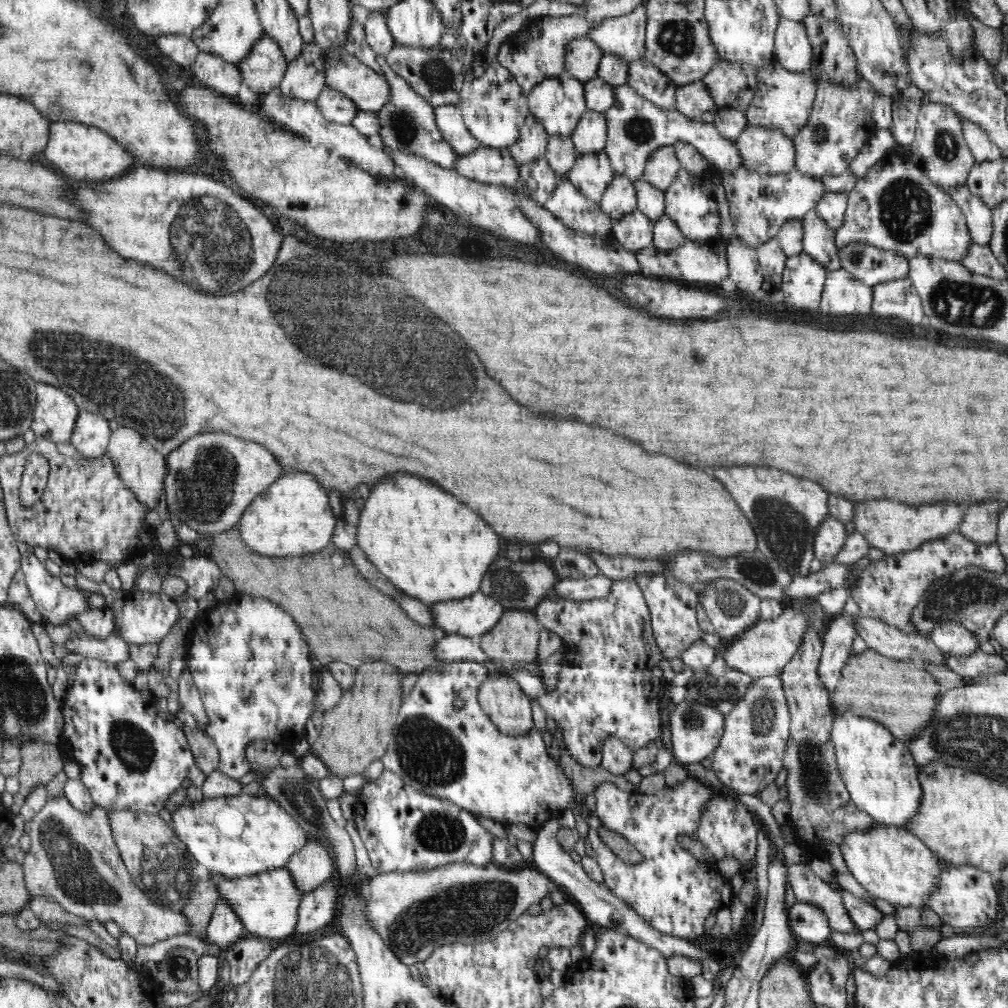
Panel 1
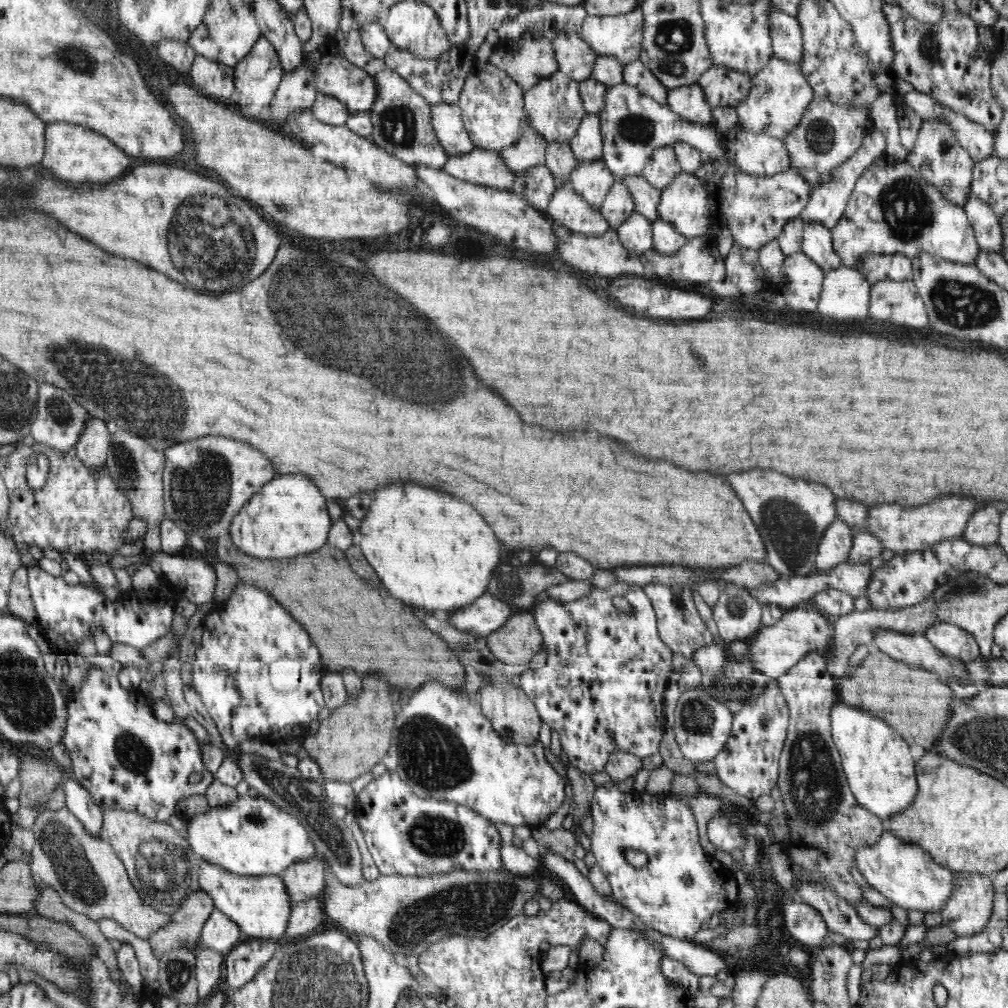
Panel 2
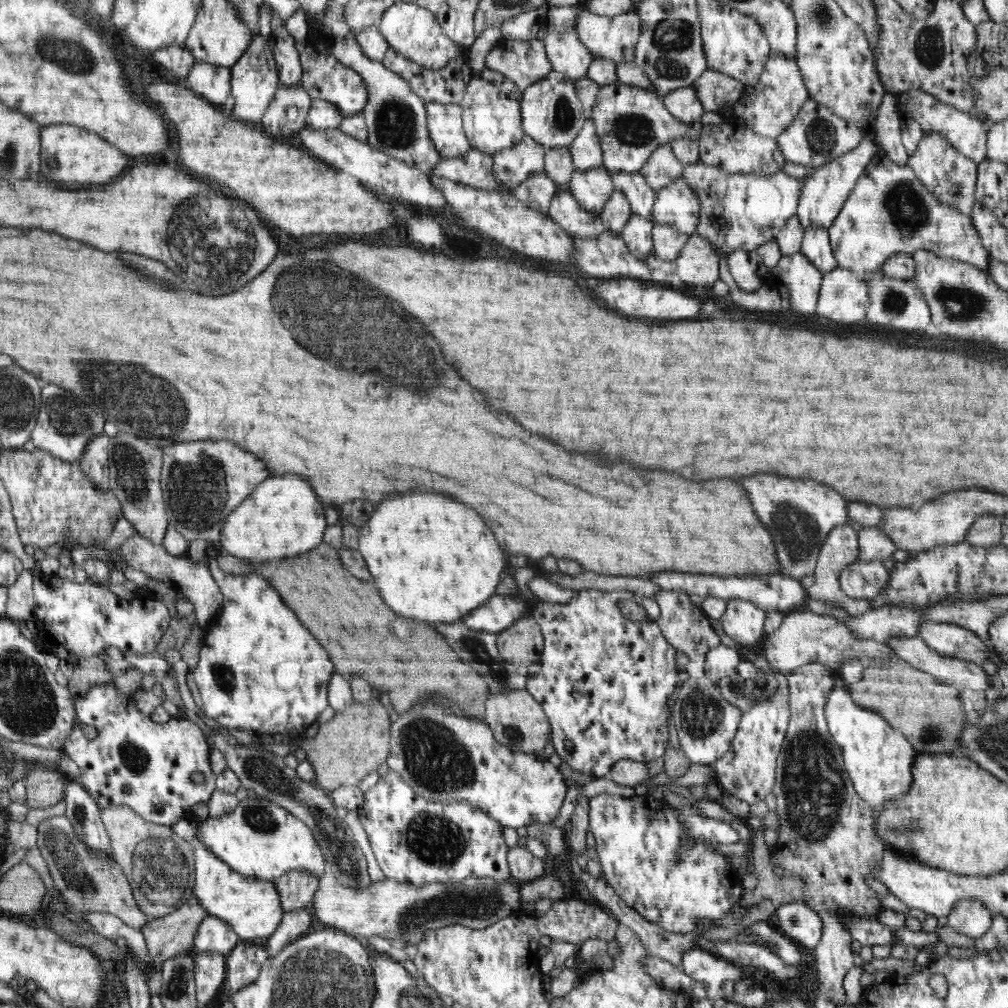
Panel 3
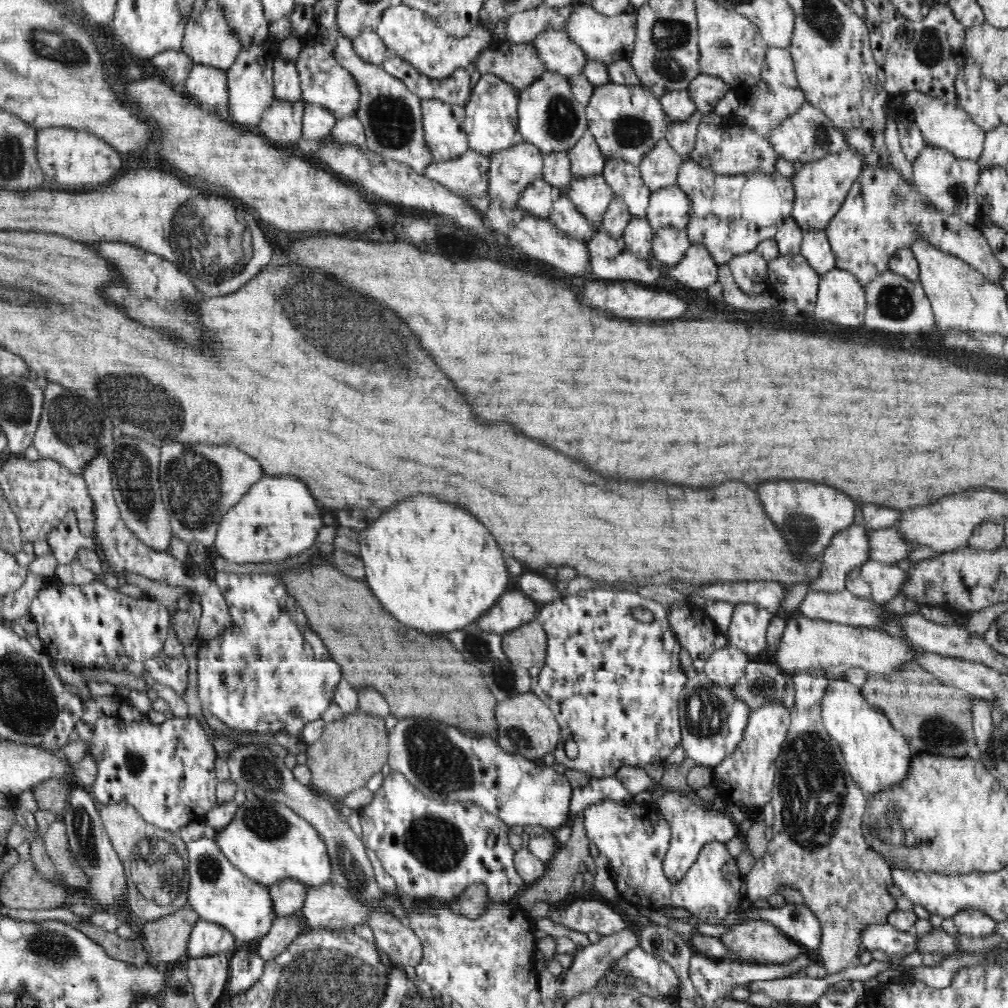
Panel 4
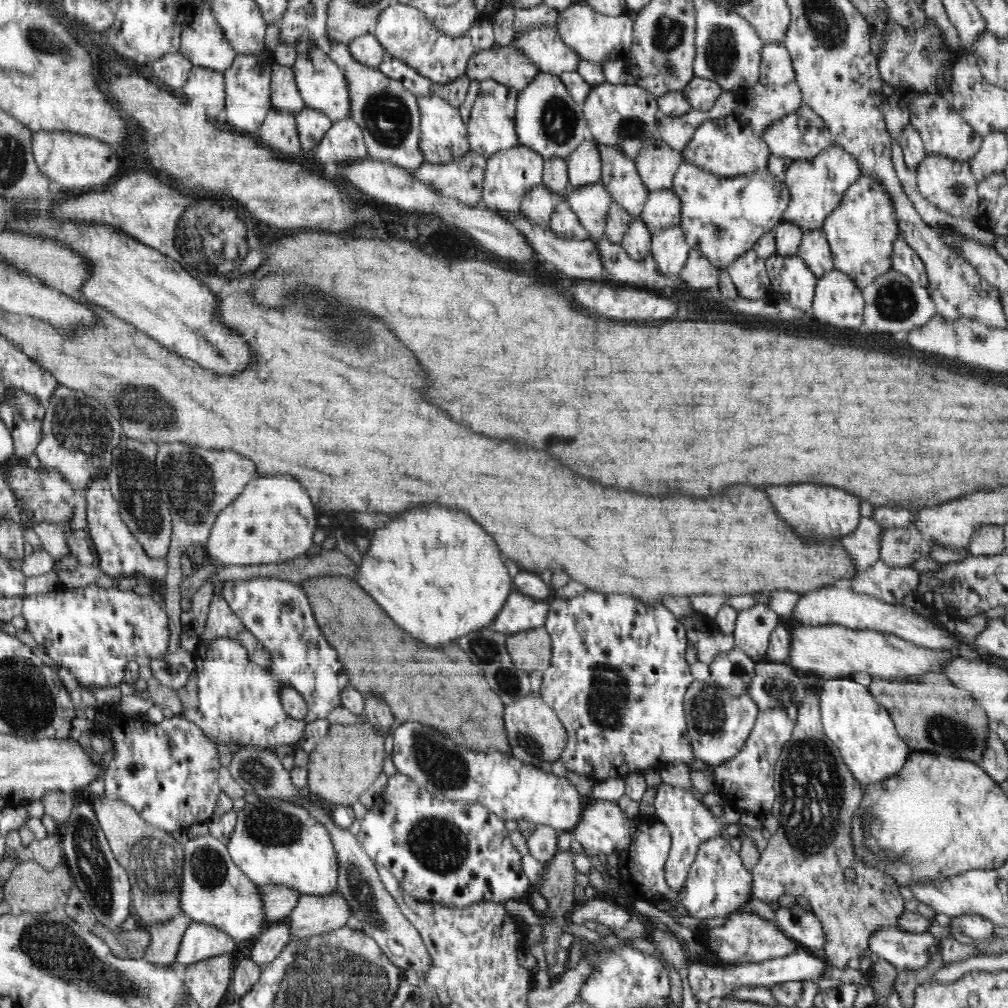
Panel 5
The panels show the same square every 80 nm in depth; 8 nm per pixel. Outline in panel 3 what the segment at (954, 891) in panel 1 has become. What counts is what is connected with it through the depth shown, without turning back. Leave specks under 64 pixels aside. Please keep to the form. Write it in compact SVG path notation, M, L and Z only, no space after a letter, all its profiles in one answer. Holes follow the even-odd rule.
M962 900L948 916L948 925L970 938L978 938L987 933L992 926L993 915L986 905L978 900Z

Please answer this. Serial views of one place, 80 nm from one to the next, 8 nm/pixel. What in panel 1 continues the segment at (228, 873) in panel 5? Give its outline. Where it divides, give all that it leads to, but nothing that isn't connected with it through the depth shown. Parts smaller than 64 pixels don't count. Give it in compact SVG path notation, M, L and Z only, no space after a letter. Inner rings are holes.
M284 866L283 869L272 870L267 873L260 873L248 877L241 877L236 879L224 879L222 875L210 875L209 873L205 873L204 875L209 875L210 880L214 883L214 886L217 886L218 894L221 895L220 901L224 901L225 904L228 904L229 909L233 911L233 913L239 918L244 926L245 933L247 936L254 936L260 937L261 939L271 939L271 938L286 938L286 936L290 936L295 932L297 926L297 919L298 919L298 906L300 906L300 900L303 899L303 894L301 894L300 890L297 890L297 887L294 886L293 877L289 874L289 869L287 866Z

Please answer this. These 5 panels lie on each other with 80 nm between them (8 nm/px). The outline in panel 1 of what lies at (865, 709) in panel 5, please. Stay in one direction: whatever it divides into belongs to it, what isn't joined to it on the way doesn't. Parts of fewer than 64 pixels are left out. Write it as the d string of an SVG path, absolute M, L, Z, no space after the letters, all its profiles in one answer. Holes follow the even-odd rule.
M852 711L844 716L833 716L831 741L836 749L836 762L840 776L848 789L852 802L883 826L904 827L920 806L922 789L918 768L910 750L894 738L886 726L854 716Z

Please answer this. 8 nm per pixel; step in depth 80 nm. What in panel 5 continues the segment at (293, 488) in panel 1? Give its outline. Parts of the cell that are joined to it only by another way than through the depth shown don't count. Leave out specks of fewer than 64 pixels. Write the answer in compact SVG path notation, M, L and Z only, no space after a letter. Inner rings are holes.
M260 474L218 514L210 528L206 550L222 564L236 564L236 570L248 568L248 564L283 563L306 553L312 546L312 537L319 528L316 520L316 508L300 482L282 475Z

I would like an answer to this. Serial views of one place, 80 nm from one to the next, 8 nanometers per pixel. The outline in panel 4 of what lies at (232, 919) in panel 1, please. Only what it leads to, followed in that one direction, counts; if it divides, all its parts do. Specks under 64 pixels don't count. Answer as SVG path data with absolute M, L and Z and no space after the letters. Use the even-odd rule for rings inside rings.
M197 921L189 935L188 944L185 947L183 960L215 955L218 953L232 954L238 947L234 936L220 925L213 925L206 921Z

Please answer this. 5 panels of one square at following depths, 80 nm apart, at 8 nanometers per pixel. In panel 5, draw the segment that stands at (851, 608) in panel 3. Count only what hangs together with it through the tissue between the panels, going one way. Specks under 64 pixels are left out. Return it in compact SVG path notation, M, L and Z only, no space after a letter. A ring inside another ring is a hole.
M861 518L854 532L842 537L843 547L851 554L852 562L861 568L868 568L879 560L879 542L882 528L872 518Z

